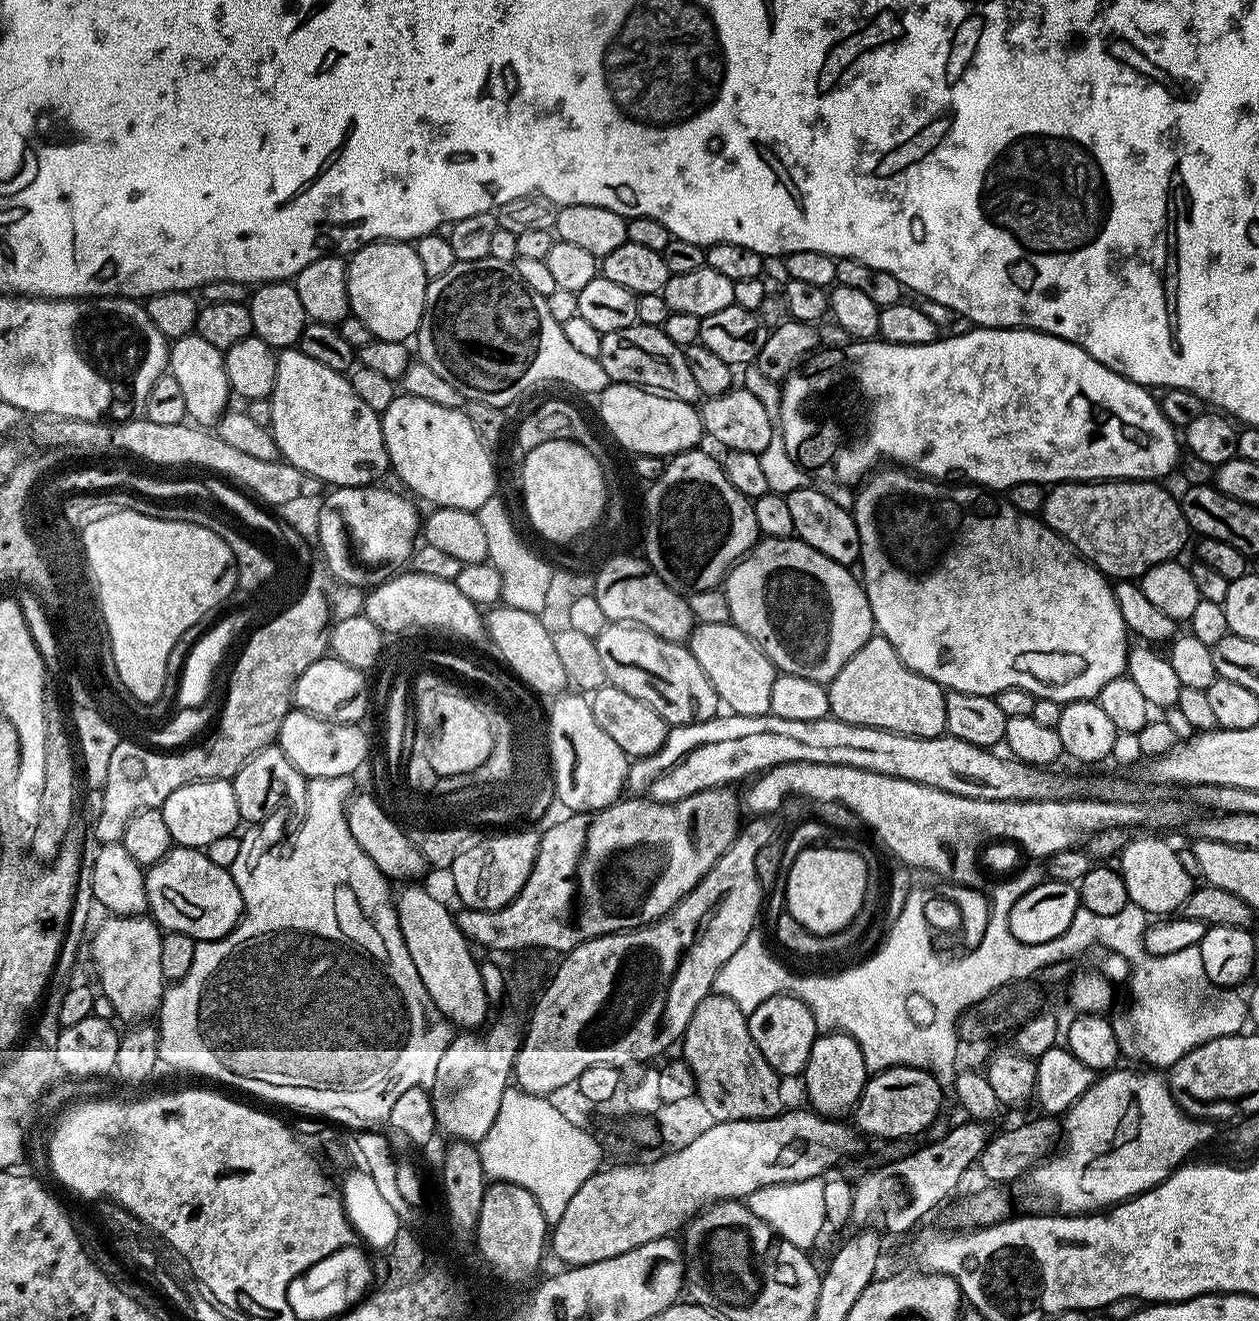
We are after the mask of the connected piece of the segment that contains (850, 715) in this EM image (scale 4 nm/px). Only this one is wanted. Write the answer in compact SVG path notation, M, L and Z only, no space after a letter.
M873 634L826 687L829 713L842 722L918 738L945 735L945 689L938 682L910 670L885 636Z

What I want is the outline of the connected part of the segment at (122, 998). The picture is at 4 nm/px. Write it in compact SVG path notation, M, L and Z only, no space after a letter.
M142 915L142 916L112 916L111 918L108 918L108 921L106 921L105 924L102 925L100 929L97 930L96 937L94 937L92 940L92 960L94 963L96 963L96 976L98 979L100 979L100 988L101 989L99 988L99 991L102 993L102 996L103 996L102 991L104 991L104 996L106 999L108 999L109 1006L112 1007L113 1010L116 1011L117 1014L120 1015L122 1019L132 1020L132 1021L128 1021L128 1022L144 1022L144 1021L147 1021L147 1020L144 1020L147 1018L147 1016L155 1017L157 1015L158 1009L160 1007L160 1000L164 997L164 989L166 987L166 981L165 981L164 975L162 974L162 942L160 941L161 935L162 935L161 929L158 927L156 921L149 918L147 915Z

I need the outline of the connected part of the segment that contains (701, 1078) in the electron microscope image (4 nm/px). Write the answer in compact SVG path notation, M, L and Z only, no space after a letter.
M715 994L708 995L702 1002L698 1002L698 1010L688 1023L684 1031L682 1045L684 1052L682 1058L690 1066L696 1079L696 1095L700 1097L703 1105L710 1110L716 1122L722 1120L765 1120L771 1116L778 1116L782 1111L780 1105L781 1077L762 1058L758 1046L750 1038L748 1017L733 1000Z

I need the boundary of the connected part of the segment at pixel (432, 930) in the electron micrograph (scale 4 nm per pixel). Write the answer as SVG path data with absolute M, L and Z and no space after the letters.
M416 882L409 883L401 887L404 889L397 891L394 896L396 917L400 923L402 938L406 942L406 950L410 950L410 958L414 958L418 978L422 978L432 999L432 1008L440 1011L446 1019L461 1024L464 1027L461 1029L479 1029L489 1019L490 1003L486 990L483 989L478 960L472 957L473 949L462 934L454 912L434 893L427 892L418 885Z

